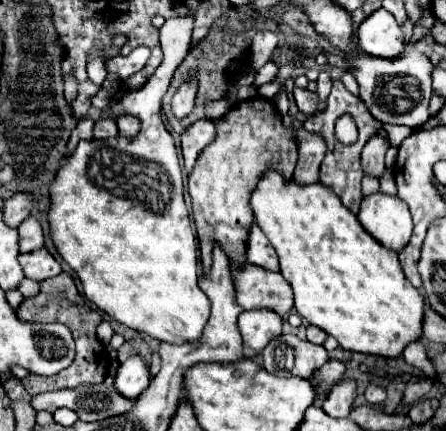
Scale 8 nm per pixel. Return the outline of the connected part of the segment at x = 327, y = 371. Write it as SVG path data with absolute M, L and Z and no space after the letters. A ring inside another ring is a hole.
M329 359L323 369L313 377L313 385L323 385L323 387L329 387L331 383L339 381L345 373L345 365L337 359Z

